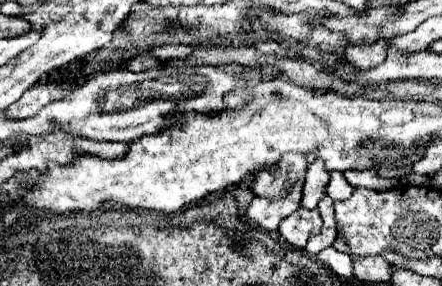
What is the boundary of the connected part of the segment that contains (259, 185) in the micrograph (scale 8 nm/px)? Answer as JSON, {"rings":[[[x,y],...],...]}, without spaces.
{"rings":[[[287,153],[281,163],[277,165],[275,173],[269,171],[261,171],[255,177],[253,183],[253,193],[259,197],[267,197],[267,199],[275,199],[275,197],[283,197],[283,193],[287,189],[291,189],[291,185],[295,181],[303,181],[305,171],[307,171],[307,157],[305,155],[297,155],[297,153]]]}

